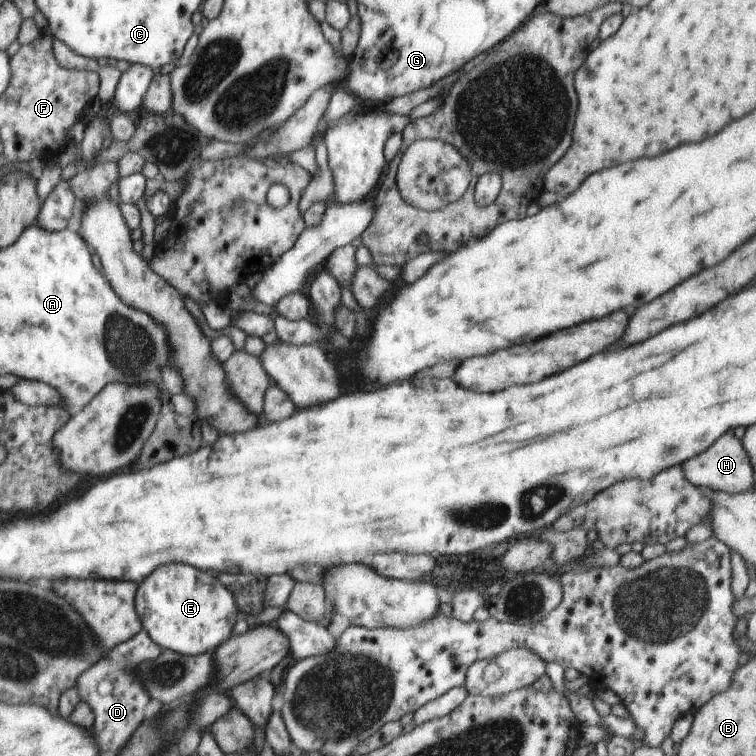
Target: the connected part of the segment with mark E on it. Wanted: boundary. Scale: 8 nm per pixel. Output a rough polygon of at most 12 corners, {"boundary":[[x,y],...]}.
{"boundary":[[168,564],[136,612],[162,649],[213,653],[238,606],[210,572]]}

